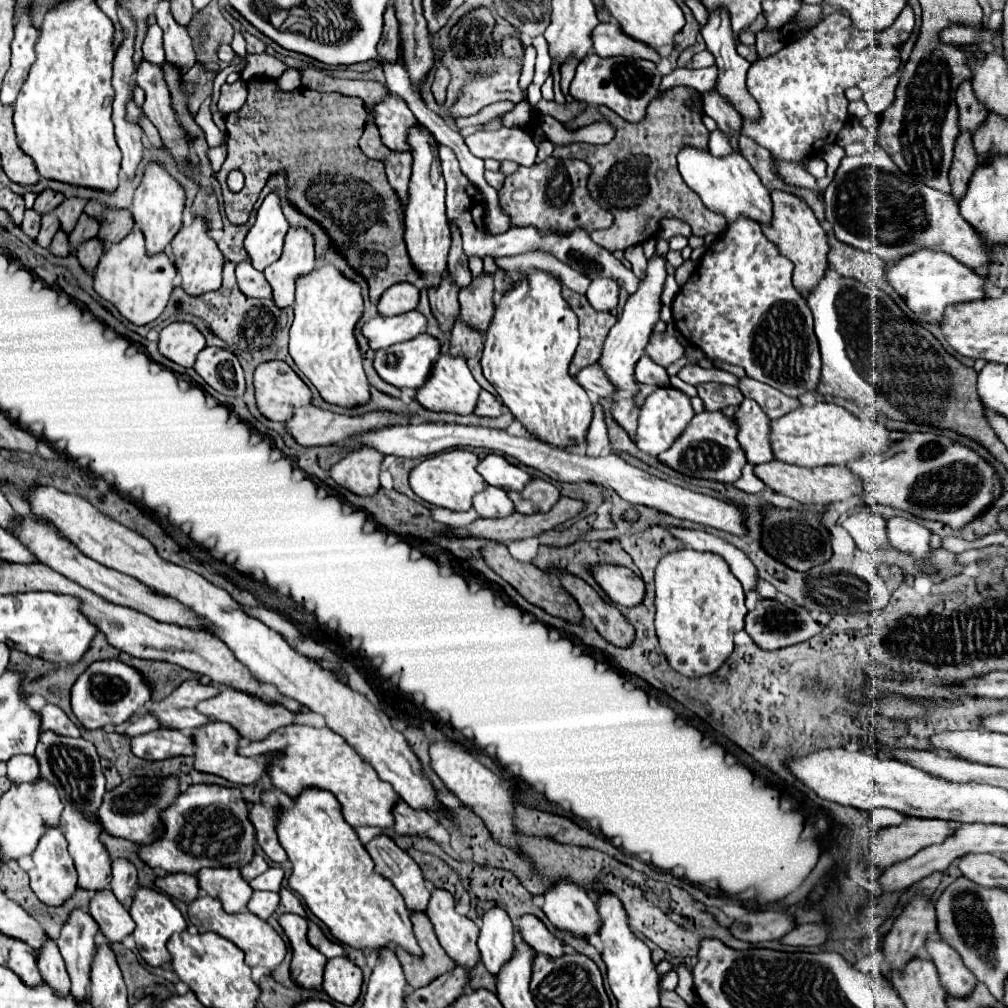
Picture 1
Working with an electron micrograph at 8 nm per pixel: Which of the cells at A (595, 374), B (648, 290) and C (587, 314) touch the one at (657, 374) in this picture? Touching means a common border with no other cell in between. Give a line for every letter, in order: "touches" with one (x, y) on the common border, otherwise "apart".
A: apart
B: touches (634, 368)
C: apart

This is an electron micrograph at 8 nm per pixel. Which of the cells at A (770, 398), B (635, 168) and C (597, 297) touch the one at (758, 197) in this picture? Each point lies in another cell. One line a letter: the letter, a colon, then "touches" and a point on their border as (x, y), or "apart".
A: apart
B: touches (692, 188)
C: apart

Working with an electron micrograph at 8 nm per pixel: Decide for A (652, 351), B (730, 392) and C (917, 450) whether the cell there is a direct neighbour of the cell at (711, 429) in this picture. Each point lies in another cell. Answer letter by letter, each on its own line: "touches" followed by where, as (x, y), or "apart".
A: apart
B: touches (713, 411)
C: apart

